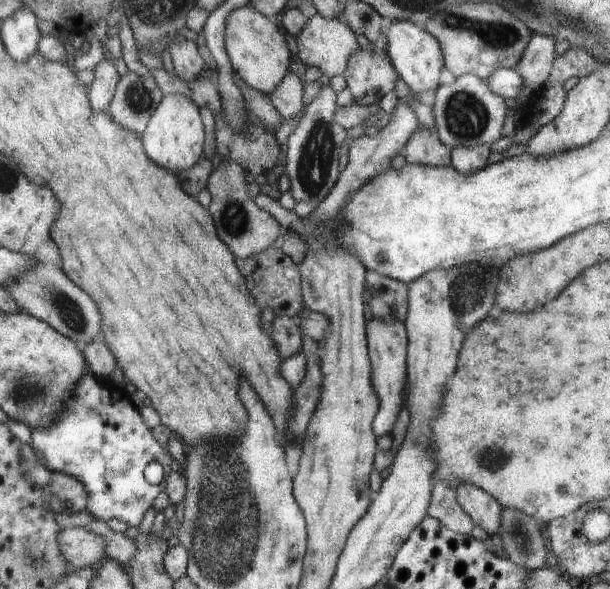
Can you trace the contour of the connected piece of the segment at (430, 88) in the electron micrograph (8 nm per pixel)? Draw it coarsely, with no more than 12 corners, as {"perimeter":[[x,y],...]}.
{"perimeter":[[416,24],[385,26],[393,66],[413,94],[437,92],[440,41]]}

